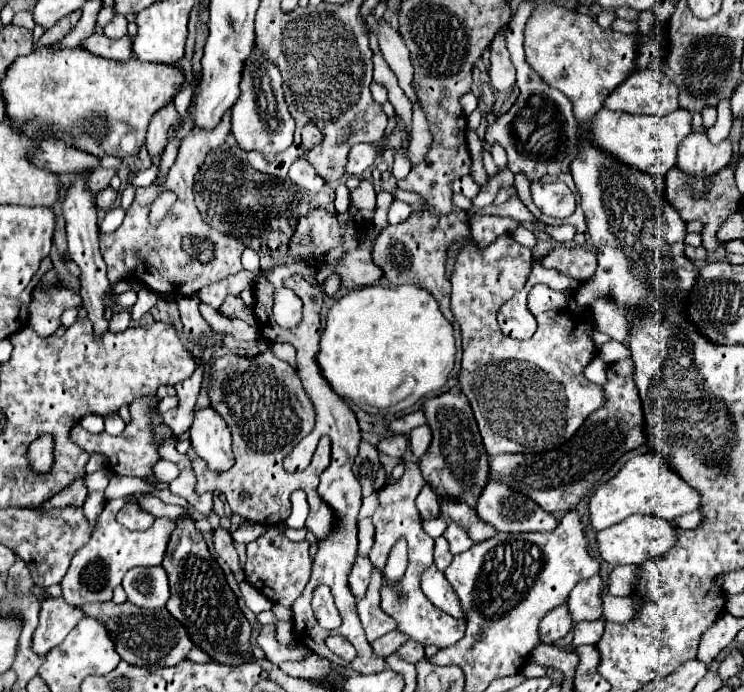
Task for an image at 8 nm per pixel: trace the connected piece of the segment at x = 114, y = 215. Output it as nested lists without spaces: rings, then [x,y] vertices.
[[[122,207],[108,211],[106,217],[104,217],[104,221],[100,223],[100,235],[102,233],[114,233],[118,229],[118,225],[122,223],[122,219],[124,219],[124,209]]]

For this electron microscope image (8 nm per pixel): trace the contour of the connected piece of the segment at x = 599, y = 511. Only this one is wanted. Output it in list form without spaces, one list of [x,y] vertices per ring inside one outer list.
[[[648,451],[644,455],[632,457],[616,477],[612,477],[608,483],[600,485],[598,491],[592,495],[590,507],[590,519],[592,525],[602,531],[606,527],[612,527],[620,521],[624,521],[630,515],[656,515],[666,521],[672,521],[684,513],[690,513],[700,507],[700,491],[690,487],[668,463],[654,451]]]

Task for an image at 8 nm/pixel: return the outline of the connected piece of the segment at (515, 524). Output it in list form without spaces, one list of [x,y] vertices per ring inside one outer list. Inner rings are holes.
[[[488,477],[486,485],[476,501],[476,511],[478,511],[480,519],[490,523],[496,531],[524,533],[524,531],[552,531],[556,527],[556,519],[550,513],[540,509],[536,503],[532,503],[532,499],[528,499],[528,503],[526,503],[526,497],[520,497],[506,483],[496,481],[492,477]]]

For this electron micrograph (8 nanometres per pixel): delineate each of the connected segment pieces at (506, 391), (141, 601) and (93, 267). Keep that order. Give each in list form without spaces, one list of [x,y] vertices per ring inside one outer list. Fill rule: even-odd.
[[[504,235],[492,243],[492,247],[486,247],[484,251],[472,247],[468,241],[466,247],[460,251],[456,259],[454,273],[450,277],[452,283],[452,313],[462,329],[462,371],[460,371],[460,383],[462,391],[468,397],[484,449],[488,457],[500,455],[500,453],[542,453],[548,451],[564,441],[568,441],[584,423],[584,419],[604,405],[604,393],[602,387],[590,383],[584,377],[584,367],[592,361],[596,355],[596,347],[592,339],[588,337],[588,331],[592,331],[592,313],[586,307],[580,307],[574,299],[574,295],[562,295],[558,291],[552,291],[548,287],[534,287],[530,291],[528,309],[538,321],[536,333],[528,341],[518,341],[512,337],[506,337],[496,321],[498,309],[518,293],[532,269],[532,253],[528,247],[518,245],[512,235]]]
[[[134,567],[126,573],[122,587],[128,595],[130,603],[136,603],[138,607],[164,607],[170,591],[168,591],[168,577],[162,567]],[[134,581],[142,581],[142,585],[136,585]]]
[[[78,179],[68,191],[64,199],[64,217],[66,217],[66,233],[68,233],[68,255],[76,265],[80,267],[80,297],[82,307],[88,313],[88,319],[94,325],[94,335],[102,337],[108,331],[108,319],[106,319],[106,305],[104,297],[112,289],[108,277],[106,277],[106,263],[98,249],[98,223],[96,223],[96,209],[92,207],[92,201],[86,193],[86,181]]]

